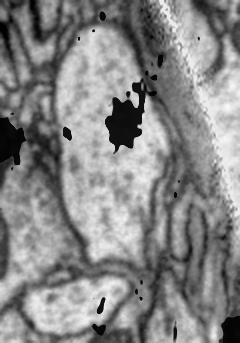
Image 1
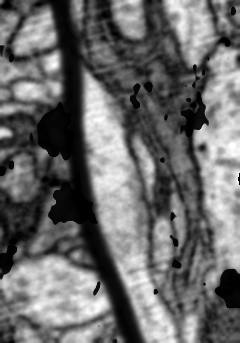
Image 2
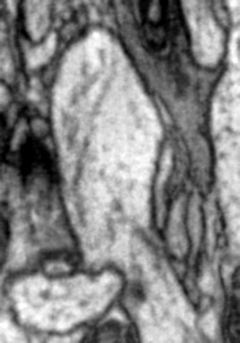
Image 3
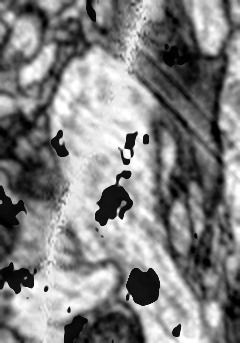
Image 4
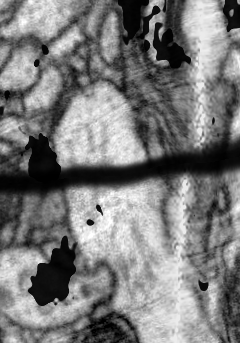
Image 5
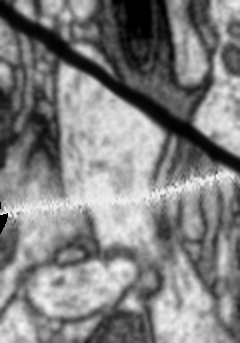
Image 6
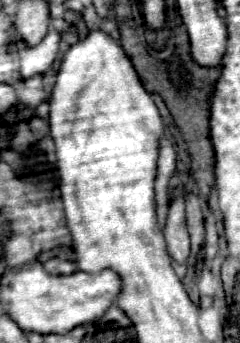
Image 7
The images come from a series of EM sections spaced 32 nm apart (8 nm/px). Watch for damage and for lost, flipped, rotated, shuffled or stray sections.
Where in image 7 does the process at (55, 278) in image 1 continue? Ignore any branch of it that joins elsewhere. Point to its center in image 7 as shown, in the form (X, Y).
(58, 267)

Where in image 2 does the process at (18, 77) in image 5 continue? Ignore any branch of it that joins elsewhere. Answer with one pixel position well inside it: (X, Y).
(42, 32)

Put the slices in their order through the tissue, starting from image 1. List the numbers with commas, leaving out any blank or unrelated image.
1, 6, 3, 7, 4, 2, 5

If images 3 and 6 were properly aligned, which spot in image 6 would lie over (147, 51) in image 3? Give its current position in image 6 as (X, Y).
(131, 68)

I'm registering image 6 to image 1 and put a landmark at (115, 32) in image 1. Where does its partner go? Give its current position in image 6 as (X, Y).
(95, 46)

